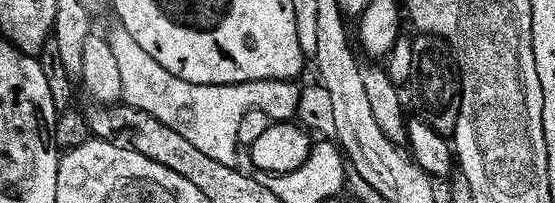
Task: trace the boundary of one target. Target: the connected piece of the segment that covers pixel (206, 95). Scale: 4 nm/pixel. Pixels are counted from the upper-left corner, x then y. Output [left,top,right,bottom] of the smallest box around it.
[107,27,302,166]

